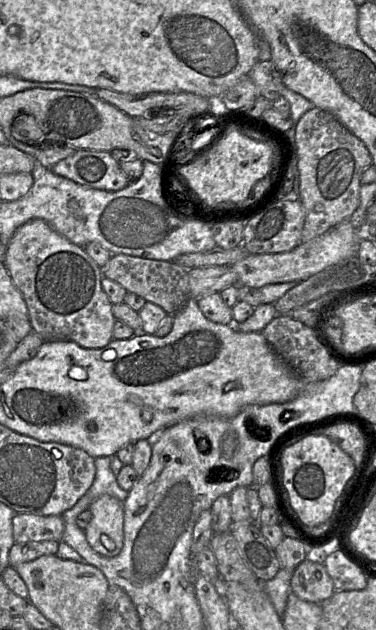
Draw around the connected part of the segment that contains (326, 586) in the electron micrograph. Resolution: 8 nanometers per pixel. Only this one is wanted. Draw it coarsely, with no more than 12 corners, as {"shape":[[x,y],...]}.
{"shape":[[305,559],[291,592],[321,604],[335,587],[324,564]]}

